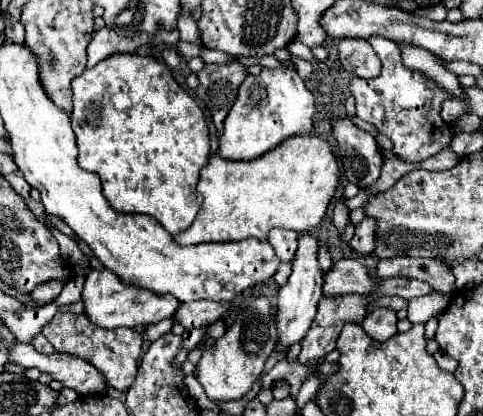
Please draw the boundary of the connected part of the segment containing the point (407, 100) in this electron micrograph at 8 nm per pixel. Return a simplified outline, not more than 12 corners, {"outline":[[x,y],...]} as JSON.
{"outline":[[371,36],[383,68],[349,80],[357,116],[417,164],[449,148],[447,92]]}

